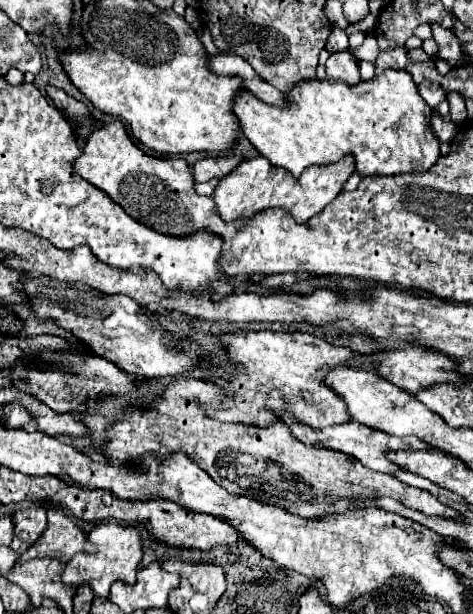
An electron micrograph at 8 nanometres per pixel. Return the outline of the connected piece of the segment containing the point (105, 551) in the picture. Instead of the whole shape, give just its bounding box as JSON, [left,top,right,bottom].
[62,520,142,598]

